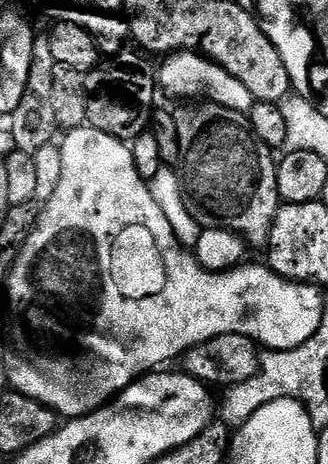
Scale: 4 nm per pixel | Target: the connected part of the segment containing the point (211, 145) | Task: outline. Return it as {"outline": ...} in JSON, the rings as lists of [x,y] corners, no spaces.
{"outline":[[[188,103],[177,109],[180,110],[175,110],[174,116],[180,144],[178,172],[186,198],[186,211],[194,215],[201,229],[228,229],[243,237],[249,246],[267,246],[276,212],[282,204],[276,178],[278,161],[273,150],[268,149],[266,143],[262,143],[254,135],[247,116],[238,111],[230,111],[230,107],[211,103]]]}

